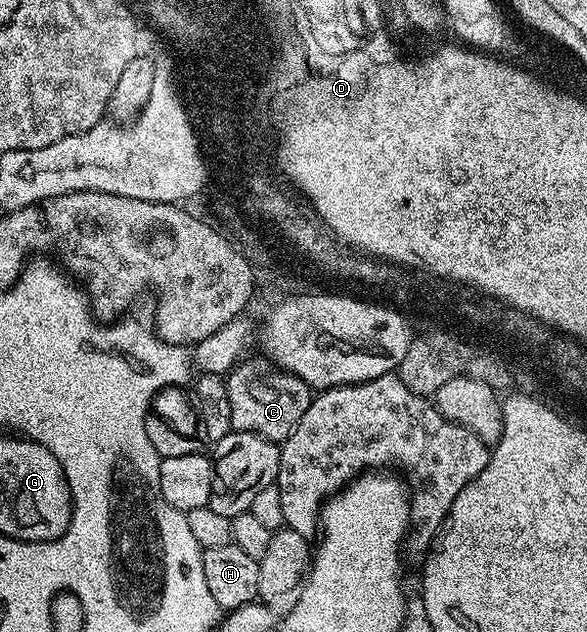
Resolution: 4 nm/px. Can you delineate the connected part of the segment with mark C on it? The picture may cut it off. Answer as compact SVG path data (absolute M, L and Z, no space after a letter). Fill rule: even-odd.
M262 357L239 362L225 376L228 401L232 405L232 428L235 431L256 433L265 439L281 444L296 429L296 421L304 417L312 398L312 389L295 375L268 365Z

